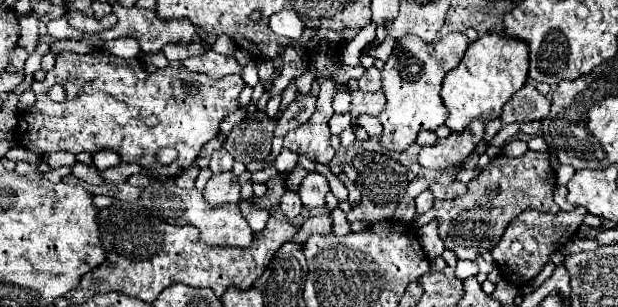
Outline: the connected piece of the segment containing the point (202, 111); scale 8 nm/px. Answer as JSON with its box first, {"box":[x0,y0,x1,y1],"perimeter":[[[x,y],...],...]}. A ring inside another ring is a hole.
{"box":[16,49,244,177],"perimeter":[[[92,49],[92,51],[86,53],[86,55],[64,53],[64,55],[58,55],[58,57],[56,57],[54,69],[48,71],[42,81],[34,81],[34,83],[32,83],[32,91],[36,93],[36,103],[34,103],[24,115],[18,117],[16,143],[20,143],[22,147],[34,151],[36,155],[44,155],[44,153],[52,153],[52,151],[70,151],[70,153],[76,155],[76,153],[82,153],[82,151],[94,153],[94,151],[98,151],[98,149],[112,149],[112,151],[120,153],[122,161],[126,161],[126,163],[138,163],[138,165],[142,165],[142,167],[154,169],[154,171],[158,171],[158,175],[162,175],[162,177],[166,177],[166,175],[178,175],[182,169],[190,167],[190,165],[194,163],[194,159],[200,155],[202,147],[204,147],[210,139],[214,139],[214,137],[220,133],[220,123],[224,121],[224,117],[230,115],[230,113],[234,113],[234,111],[238,109],[238,105],[240,105],[238,95],[240,95],[242,87],[244,87],[244,81],[242,81],[240,75],[226,75],[226,77],[222,77],[222,79],[218,79],[218,81],[210,81],[210,77],[208,77],[206,73],[192,73],[192,71],[188,71],[188,69],[183,66],[179,68],[167,66],[154,71],[154,73],[148,73],[148,71],[140,65],[140,59],[134,59],[134,61],[130,61],[130,59],[120,59],[120,57],[116,57],[116,55],[112,55],[112,53],[104,51],[104,49]],[[54,85],[62,85],[62,87],[66,89],[66,99],[64,99],[62,103],[56,103],[56,101],[52,101],[52,99],[48,97],[48,91],[50,91]],[[162,147],[174,147],[174,149],[178,151],[178,159],[172,161],[172,165],[160,165],[160,163],[158,163],[156,155],[158,155],[158,151],[160,151]]]}

